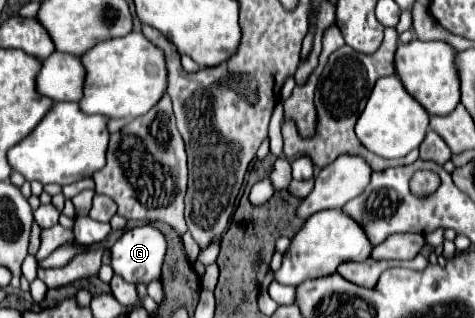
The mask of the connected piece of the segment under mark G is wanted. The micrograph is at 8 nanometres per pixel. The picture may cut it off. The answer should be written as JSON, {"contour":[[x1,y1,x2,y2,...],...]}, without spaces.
{"contour":[[150,224,124,232,110,248,110,266,126,282,146,284,160,278,166,238]]}

